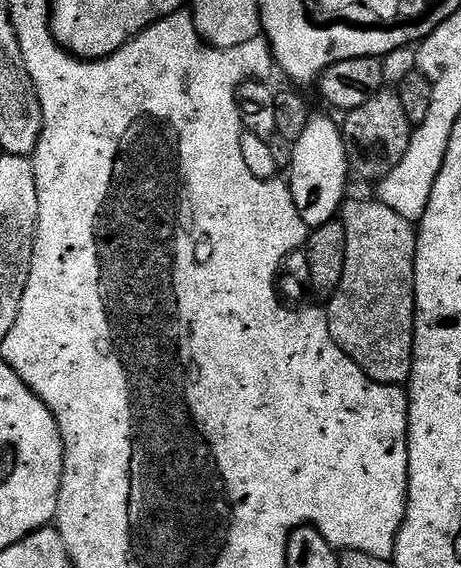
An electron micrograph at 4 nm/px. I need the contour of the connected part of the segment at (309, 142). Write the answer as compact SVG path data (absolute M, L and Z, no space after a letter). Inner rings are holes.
M309 115L306 130L302 130L300 137L292 144L292 166L286 176L288 189L294 198L294 206L298 214L302 214L302 222L306 222L309 230L326 226L326 222L337 219L346 200L344 191L348 188L348 176L350 177L348 151L341 125L337 121L335 124L328 116Z

